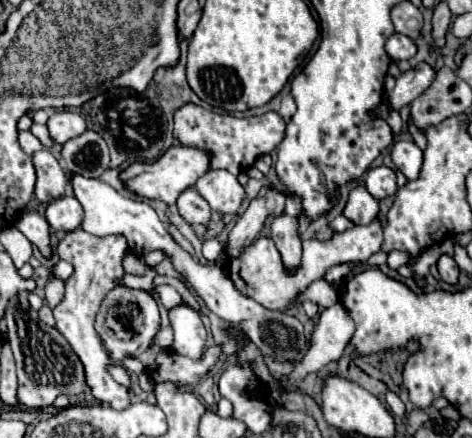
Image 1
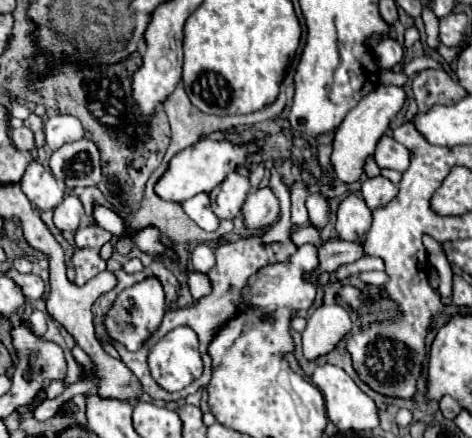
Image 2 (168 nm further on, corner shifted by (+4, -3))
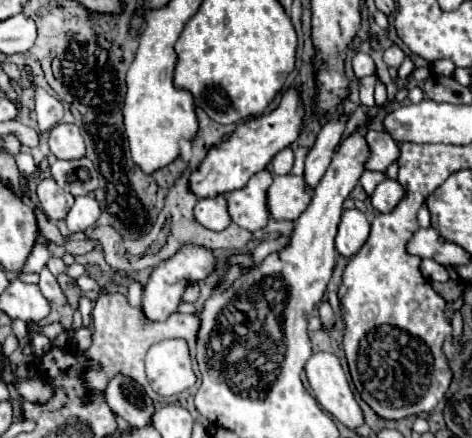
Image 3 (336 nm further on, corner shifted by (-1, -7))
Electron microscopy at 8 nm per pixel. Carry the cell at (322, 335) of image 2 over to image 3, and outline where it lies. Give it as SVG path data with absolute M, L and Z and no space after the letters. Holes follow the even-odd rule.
M323 300L319 304L319 318L321 318L321 324L325 330L331 330L333 328L333 308L329 306L327 300Z

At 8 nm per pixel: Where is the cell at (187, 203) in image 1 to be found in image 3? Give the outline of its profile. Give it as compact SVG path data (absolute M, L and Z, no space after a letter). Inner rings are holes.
M225 196L199 198L195 204L195 220L209 230L215 230L215 232L225 230L231 224L231 218L227 214Z

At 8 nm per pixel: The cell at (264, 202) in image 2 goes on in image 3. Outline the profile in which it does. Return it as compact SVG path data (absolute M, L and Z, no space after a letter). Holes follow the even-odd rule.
M293 174L273 176L273 184L267 190L267 208L273 220L297 220L297 216L301 216L301 212L307 208L309 202L311 202L311 194L305 192L303 176L293 176Z

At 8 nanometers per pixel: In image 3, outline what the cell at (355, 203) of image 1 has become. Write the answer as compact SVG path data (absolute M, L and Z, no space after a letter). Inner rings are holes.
M345 210L339 222L339 232L335 238L335 248L343 256L353 256L369 238L371 224L361 210Z

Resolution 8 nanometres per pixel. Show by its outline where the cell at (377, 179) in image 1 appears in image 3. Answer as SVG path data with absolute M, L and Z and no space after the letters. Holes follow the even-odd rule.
M387 178L371 194L371 204L373 204L373 208L377 212L391 212L399 204L399 200L403 198L403 194L405 194L403 186L397 180L389 180Z

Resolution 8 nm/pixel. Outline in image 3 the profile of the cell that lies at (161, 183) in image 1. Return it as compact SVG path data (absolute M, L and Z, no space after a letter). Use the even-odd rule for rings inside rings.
M289 88L283 94L277 110L239 124L233 136L229 136L227 140L223 140L221 144L213 146L207 152L197 170L193 170L189 176L189 190L193 190L197 198L213 198L243 188L255 172L267 168L267 164L271 162L271 158L275 158L275 154L279 154L283 148L287 148L297 140L301 124L303 124L303 106L299 100L299 92Z

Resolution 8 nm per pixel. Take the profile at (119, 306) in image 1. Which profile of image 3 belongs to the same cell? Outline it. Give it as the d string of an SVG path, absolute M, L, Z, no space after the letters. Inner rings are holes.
M185 246L181 248L173 258L163 260L151 274L149 282L143 288L143 302L141 302L141 310L145 314L147 320L153 322L163 322L167 320L179 306L179 300L183 296L183 290L187 288L189 282L195 282L199 278L205 278L207 274L211 274L215 268L215 258L211 254L209 248L197 248L197 246Z

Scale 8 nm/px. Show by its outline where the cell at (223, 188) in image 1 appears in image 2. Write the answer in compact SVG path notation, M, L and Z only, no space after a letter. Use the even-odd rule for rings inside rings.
M232 172L220 186L210 192L212 210L218 218L234 220L242 212L242 204L248 196L250 180L238 172Z

